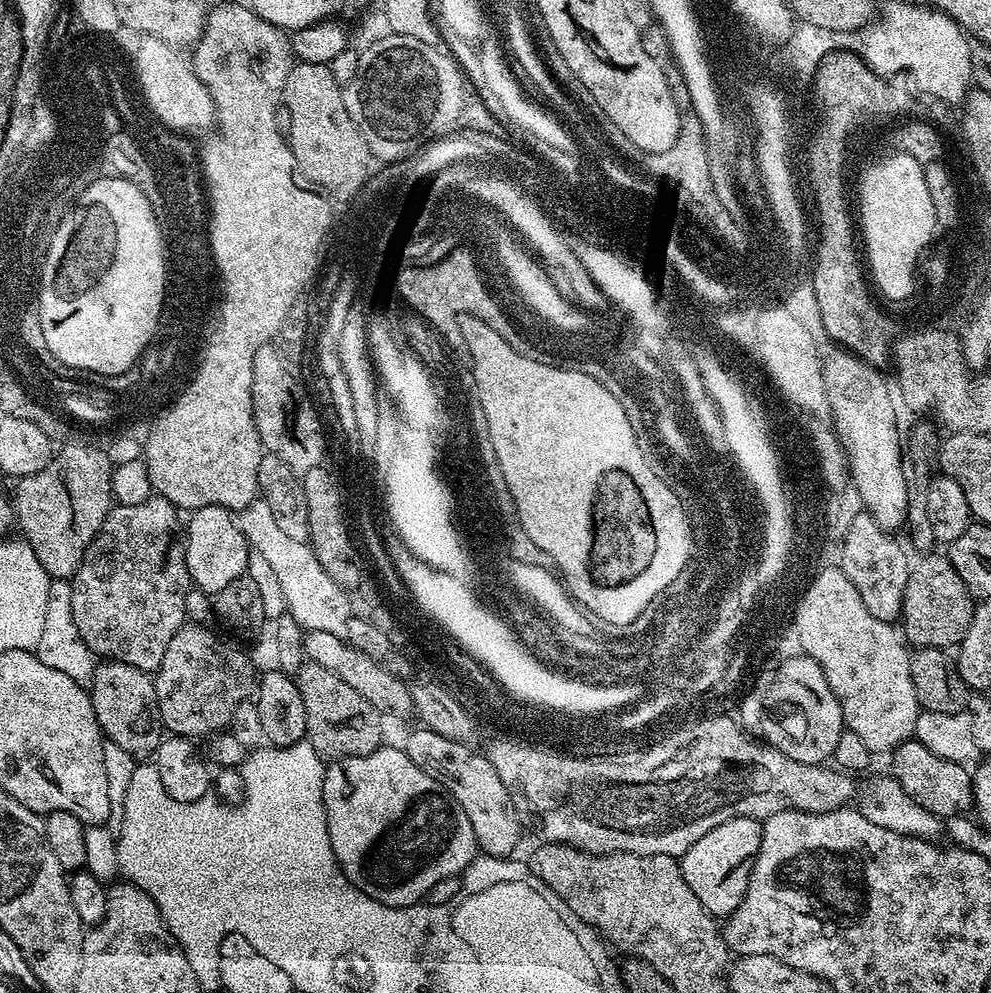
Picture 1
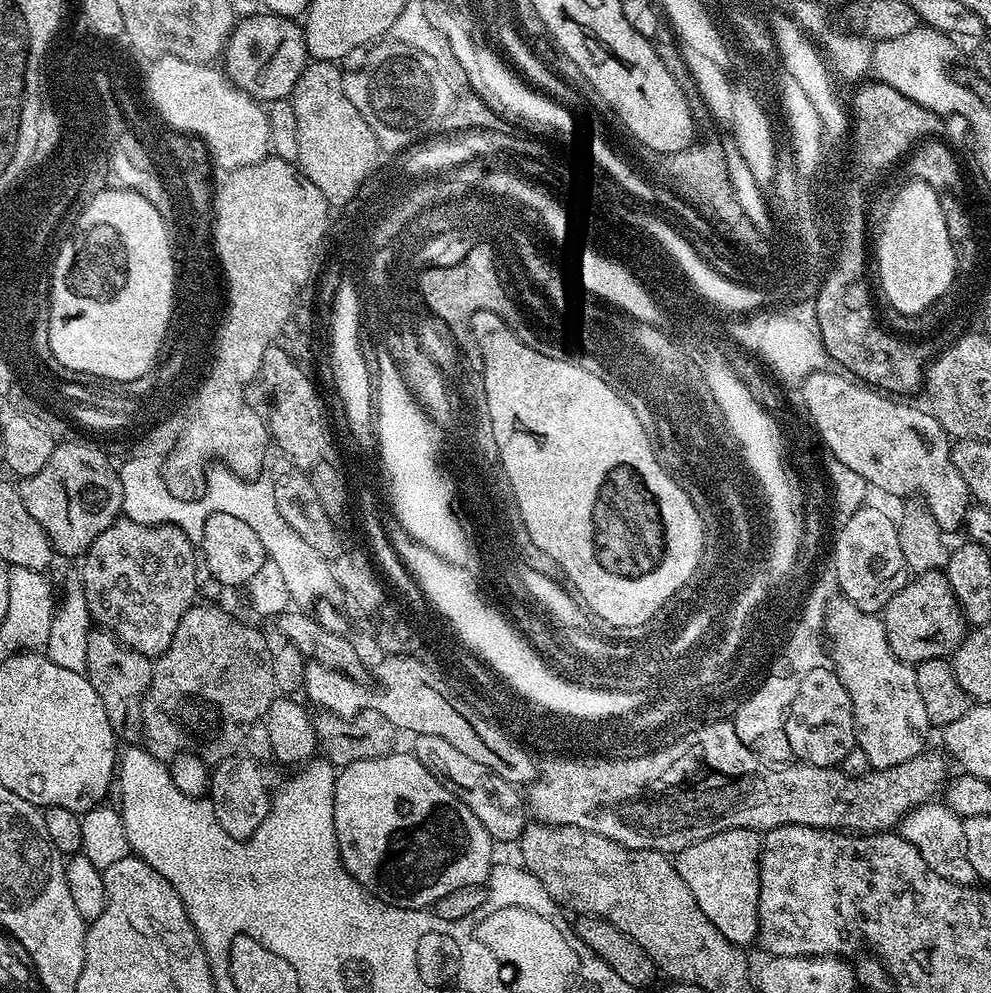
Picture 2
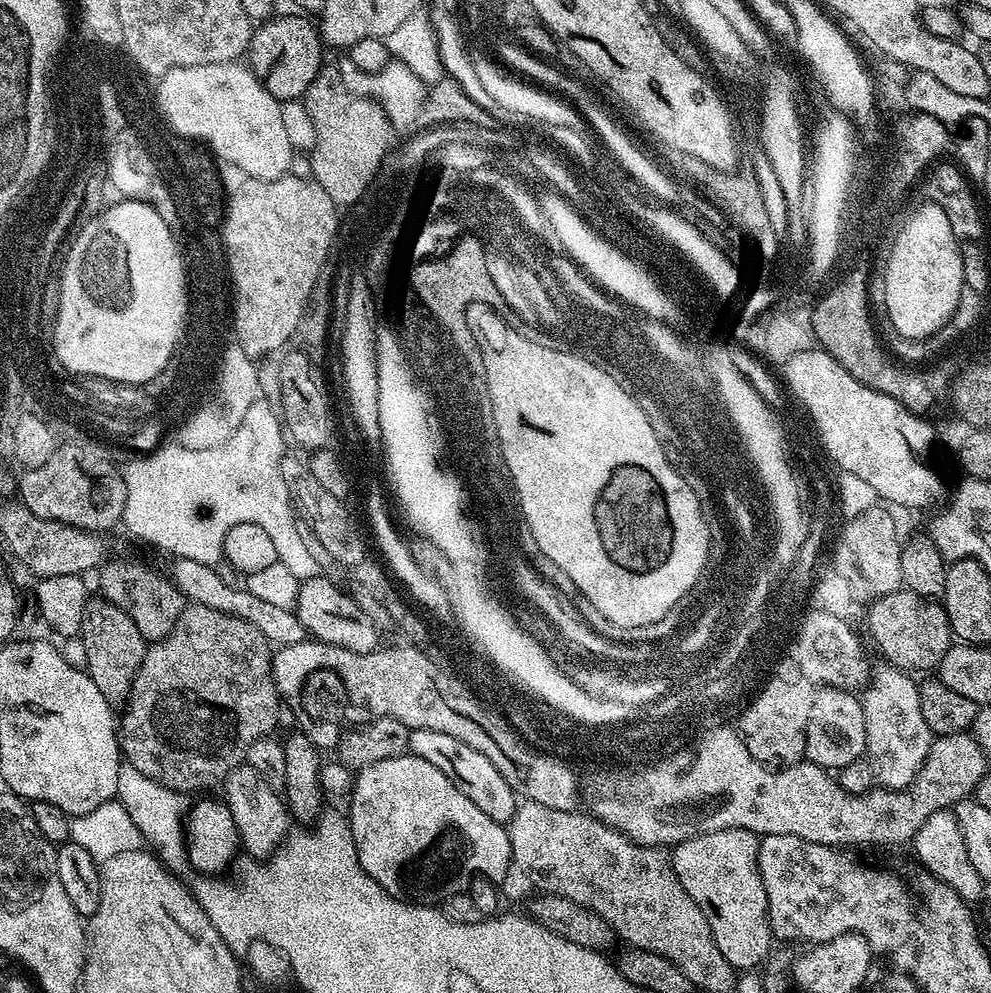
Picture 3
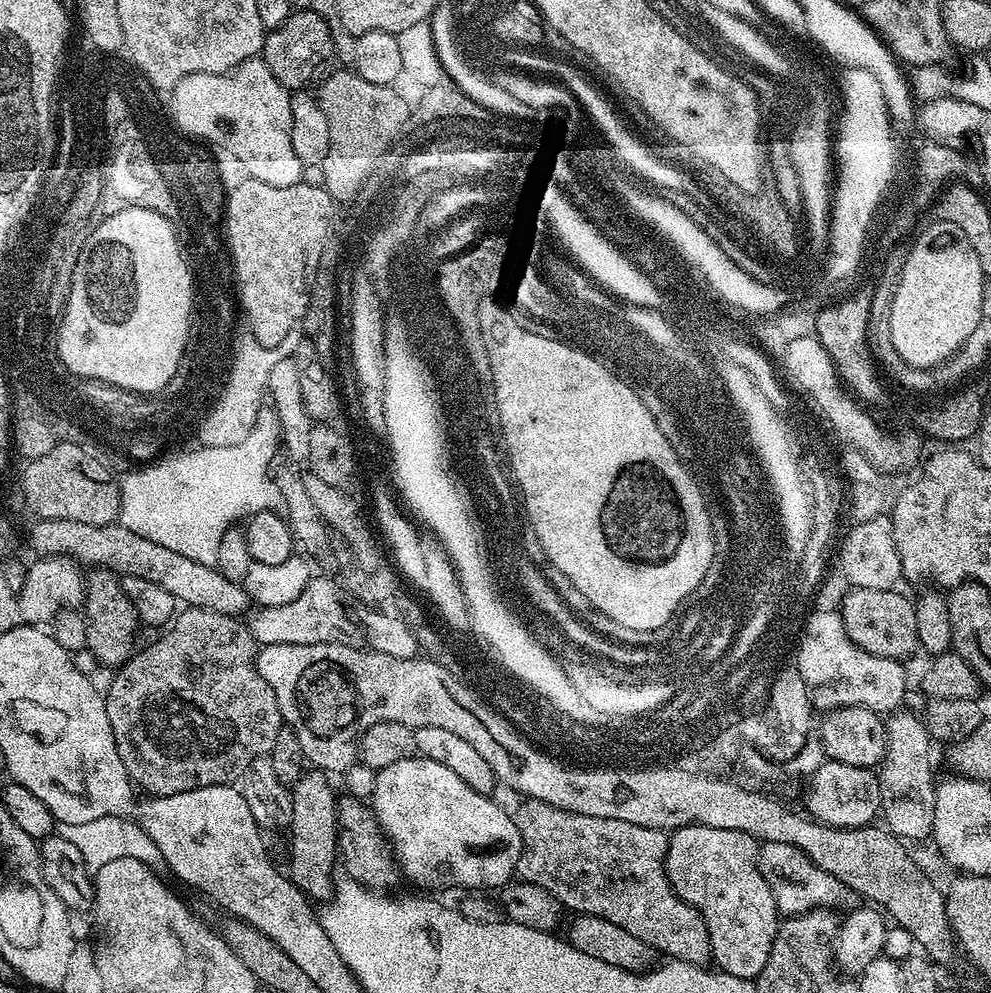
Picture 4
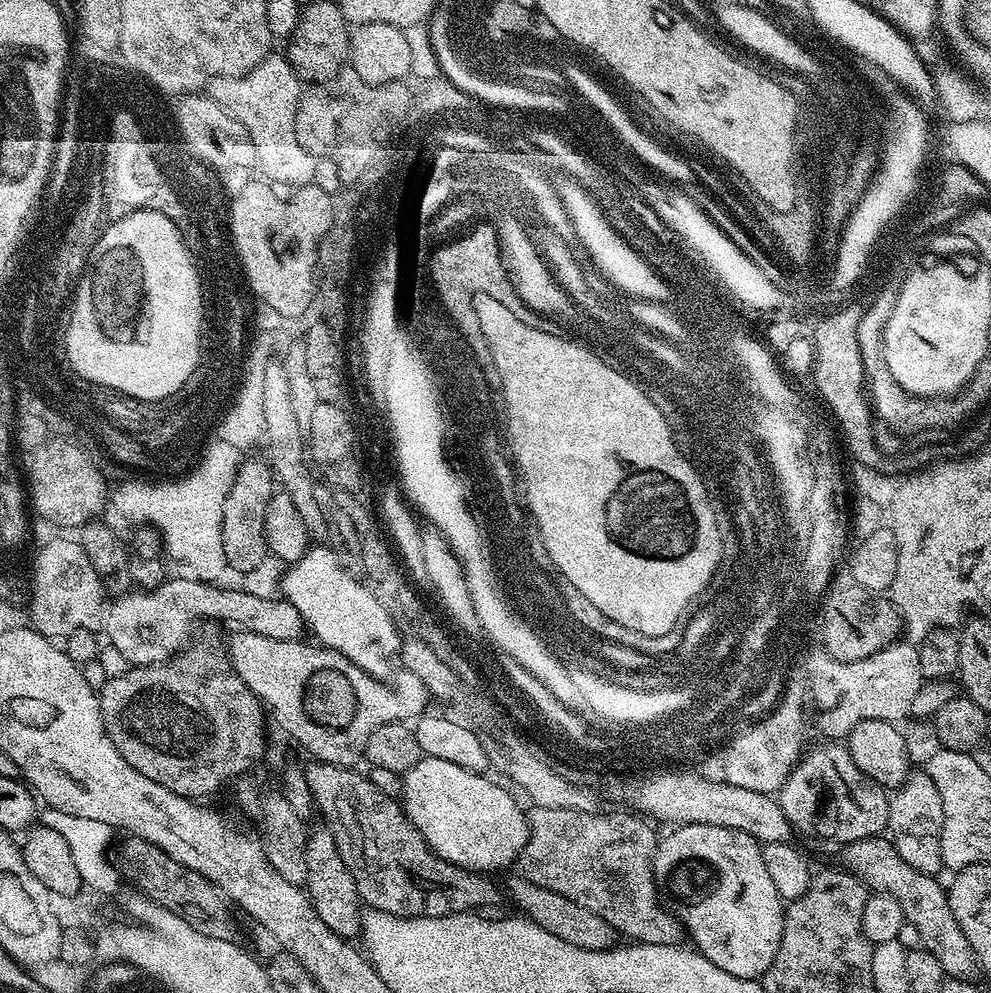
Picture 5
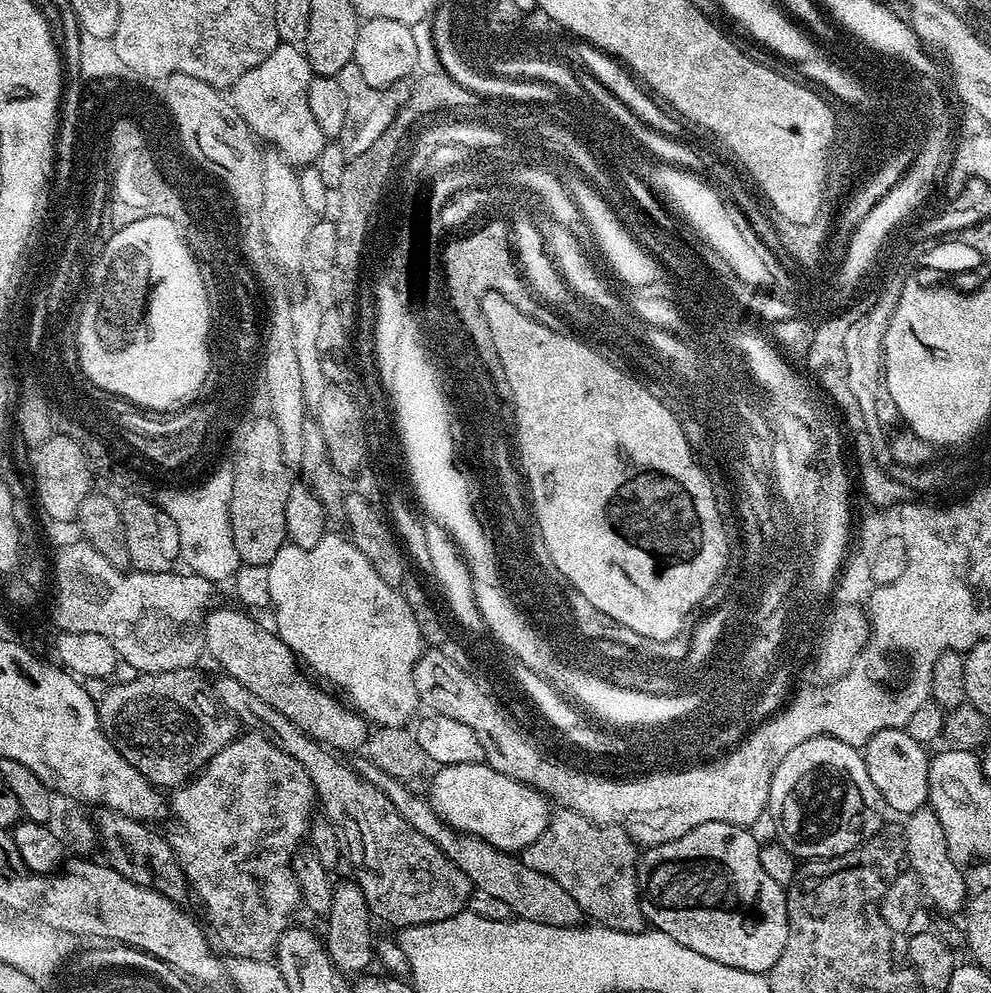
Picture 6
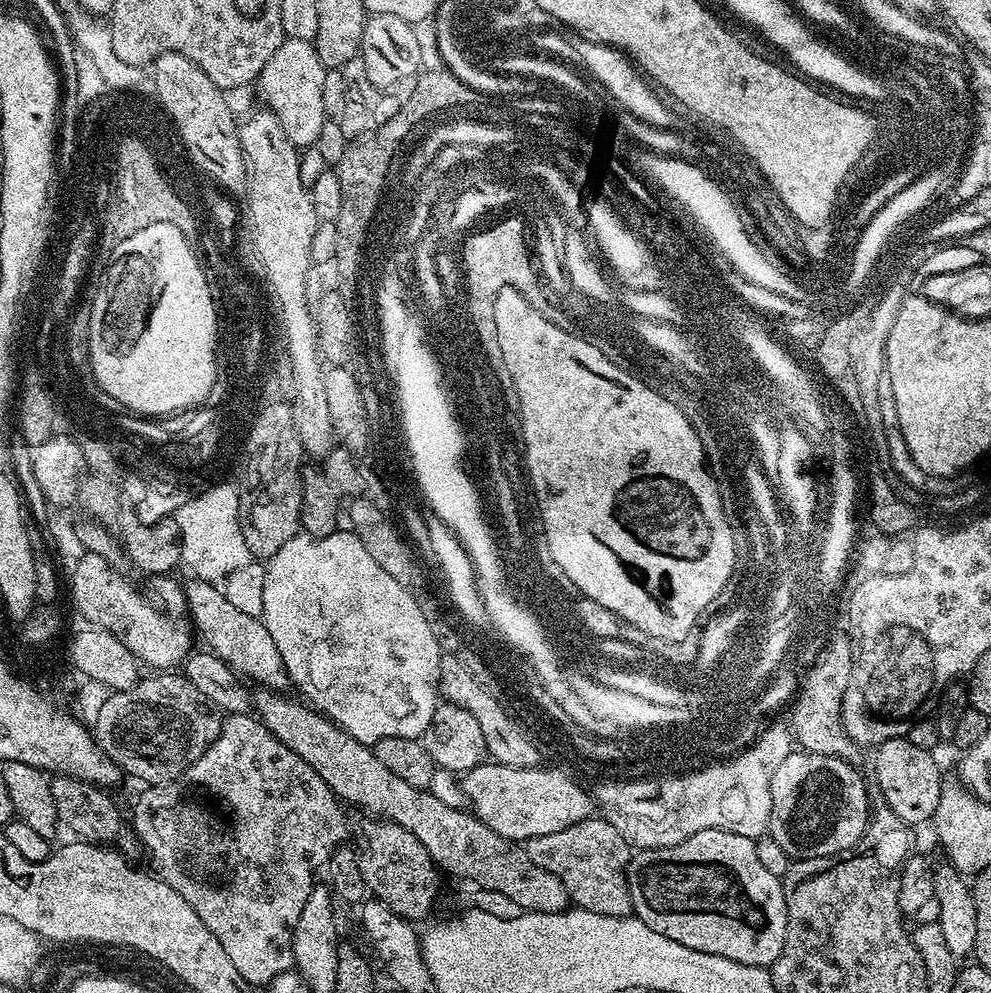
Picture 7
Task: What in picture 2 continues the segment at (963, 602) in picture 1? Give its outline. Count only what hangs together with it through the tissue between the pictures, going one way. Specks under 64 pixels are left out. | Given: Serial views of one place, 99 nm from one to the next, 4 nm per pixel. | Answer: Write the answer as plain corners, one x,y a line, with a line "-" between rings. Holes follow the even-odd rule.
943,571
925,572
919,578
909,579
908,583
902,586
902,590
898,590
898,594
894,594
894,598
890,598
890,602
882,613
882,619
886,638
890,642
890,650
902,663
913,666
927,660
951,657
966,635
965,629
960,629
962,620
960,610
948,585
948,577
944,575

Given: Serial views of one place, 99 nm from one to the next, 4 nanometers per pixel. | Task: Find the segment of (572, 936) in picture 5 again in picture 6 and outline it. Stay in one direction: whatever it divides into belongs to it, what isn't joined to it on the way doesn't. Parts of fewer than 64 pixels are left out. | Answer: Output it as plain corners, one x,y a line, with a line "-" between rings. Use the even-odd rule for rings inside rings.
370,763
361,764
362,766
358,768
359,774
371,784
375,784
378,790
382,790
386,798
390,798
398,814
406,818
410,827
418,830
418,834
430,838
430,842
434,842
434,846
438,846
442,854
446,854
446,858
450,858
450,862
454,862
454,866
458,866
458,870
462,870
462,874
470,878
476,892
490,894
490,898
498,898
506,902
506,906
510,906
513,917
521,920
559,928
574,928
581,923
580,907
574,902
574,898
570,898
570,894
566,894
566,890
562,890
562,886
558,886
558,882
554,882
554,878
546,874
538,874
538,870
530,870
530,866
526,866
526,862
519,855
502,852
486,841
479,840
477,836
457,832
437,816
427,799
420,797
419,800
418,797
412,796
411,790
408,789
411,787
390,778

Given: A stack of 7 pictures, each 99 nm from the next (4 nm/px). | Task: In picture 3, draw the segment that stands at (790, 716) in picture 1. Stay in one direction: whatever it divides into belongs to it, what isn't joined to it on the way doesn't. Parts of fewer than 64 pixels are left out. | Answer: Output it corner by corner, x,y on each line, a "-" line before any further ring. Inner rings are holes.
837,688
834,692
824,692
820,700
816,700
816,708
812,708
812,720
808,720
805,732
804,755
819,768
839,770
850,766
850,762
861,759
867,753
866,746
866,714
862,714
861,697
855,691

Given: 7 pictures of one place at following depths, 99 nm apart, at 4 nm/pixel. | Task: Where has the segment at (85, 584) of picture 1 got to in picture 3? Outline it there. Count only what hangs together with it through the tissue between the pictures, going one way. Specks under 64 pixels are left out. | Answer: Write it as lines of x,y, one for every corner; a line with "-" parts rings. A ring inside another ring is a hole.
109,559
100,565
99,595
105,600
114,602
130,618
134,618
134,626
144,635
145,641
155,642
166,638
170,630
174,630
174,622
182,614
186,599
172,583
171,579
162,571
143,564
140,560
115,560

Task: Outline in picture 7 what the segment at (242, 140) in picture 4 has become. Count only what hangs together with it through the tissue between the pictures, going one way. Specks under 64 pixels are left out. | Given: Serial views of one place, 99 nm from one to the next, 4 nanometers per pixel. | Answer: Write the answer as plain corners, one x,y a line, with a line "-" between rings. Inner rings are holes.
285,39
274,58
260,72
258,87
264,99
263,107
276,117
286,130
288,140
297,149
308,150
317,143
326,121
323,102
323,80
326,69
322,58
316,53
316,45
310,40

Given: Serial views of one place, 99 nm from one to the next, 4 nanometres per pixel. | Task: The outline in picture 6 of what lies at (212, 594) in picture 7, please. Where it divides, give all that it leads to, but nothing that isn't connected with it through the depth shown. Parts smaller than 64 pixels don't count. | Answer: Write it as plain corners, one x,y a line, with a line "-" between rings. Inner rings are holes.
216,606
204,618
202,644
203,647
208,647
209,654
224,667
221,669
227,675
238,678
246,690
258,694
262,702
270,702
274,710
286,714
294,726
301,728
311,740
317,740
325,748
337,753
363,749
370,735
364,717
347,703
339,699
336,701
331,696
331,691
325,690
315,679
305,675
298,657
281,642
271,627
263,628
258,621
248,617
251,615
247,611
236,608

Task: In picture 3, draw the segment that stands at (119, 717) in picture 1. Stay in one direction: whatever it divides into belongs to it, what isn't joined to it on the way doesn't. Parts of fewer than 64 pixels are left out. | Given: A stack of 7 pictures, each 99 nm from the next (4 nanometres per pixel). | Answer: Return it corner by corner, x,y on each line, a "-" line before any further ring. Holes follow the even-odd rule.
90,598
86,610
82,610
80,636
86,648
86,671
88,677
98,686
102,698
113,706
120,706
127,701
138,666
146,651
144,635
134,626
134,618
126,614
114,602
103,598

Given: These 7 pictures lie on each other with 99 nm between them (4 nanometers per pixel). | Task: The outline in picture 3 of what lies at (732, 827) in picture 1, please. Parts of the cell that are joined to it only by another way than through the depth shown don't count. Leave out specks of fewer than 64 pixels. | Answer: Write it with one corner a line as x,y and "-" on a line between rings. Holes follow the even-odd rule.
727,828
690,838
675,845
670,852
674,874
678,874
682,890
686,890
702,914
706,914
722,958
737,970
759,969
773,951
766,890
758,866
759,849
760,840
755,832

